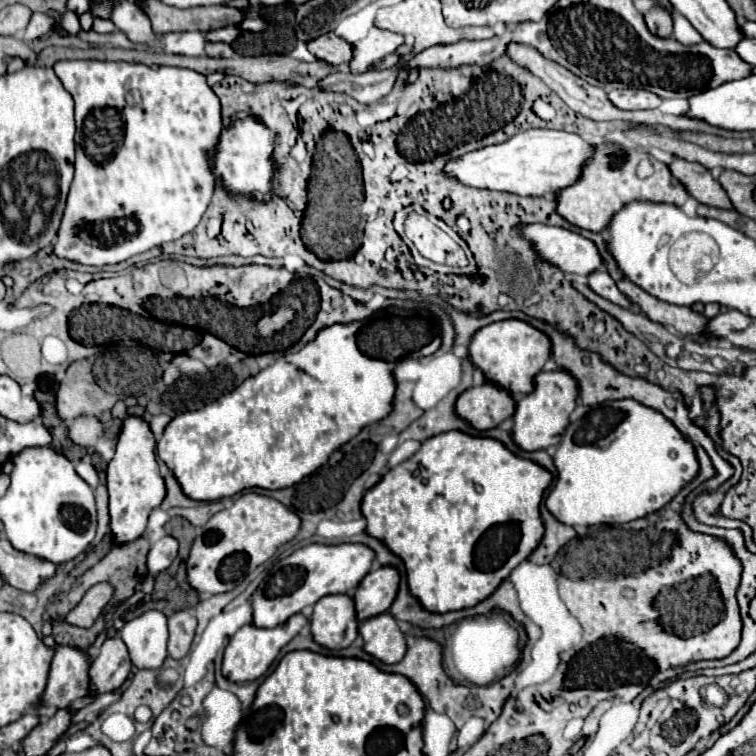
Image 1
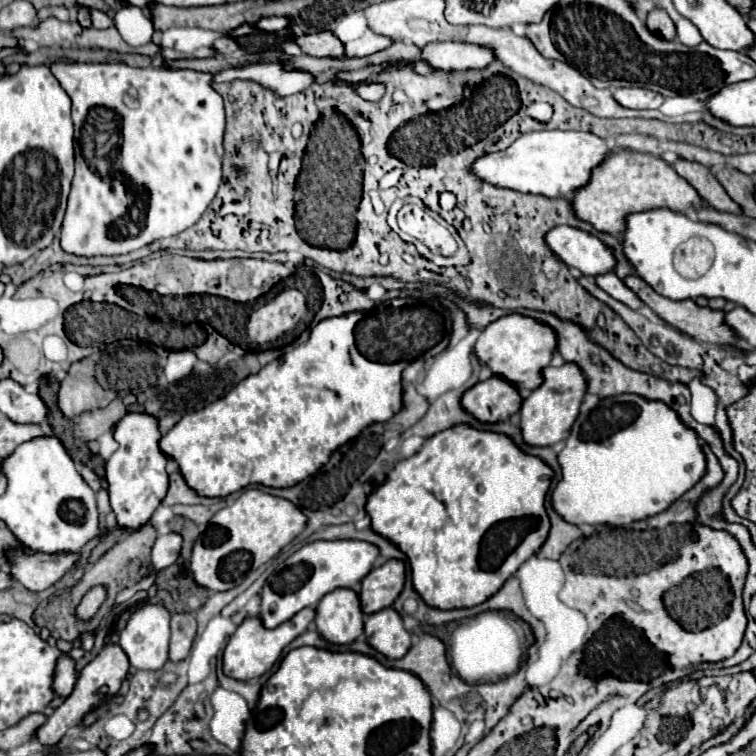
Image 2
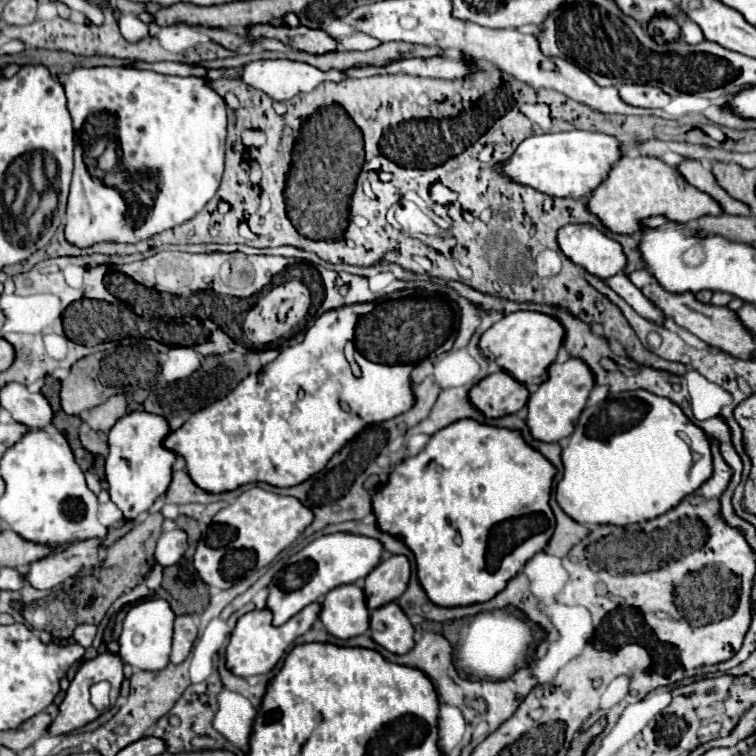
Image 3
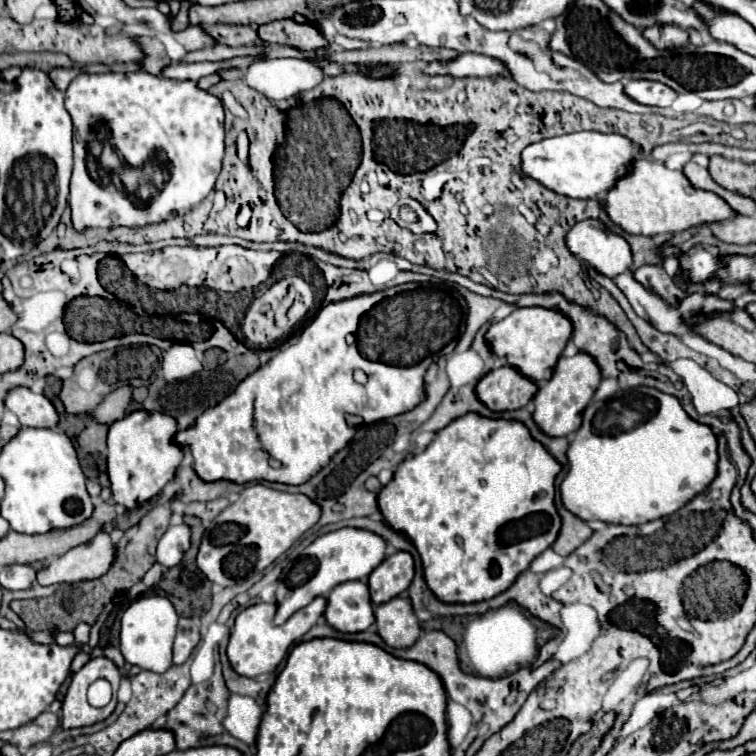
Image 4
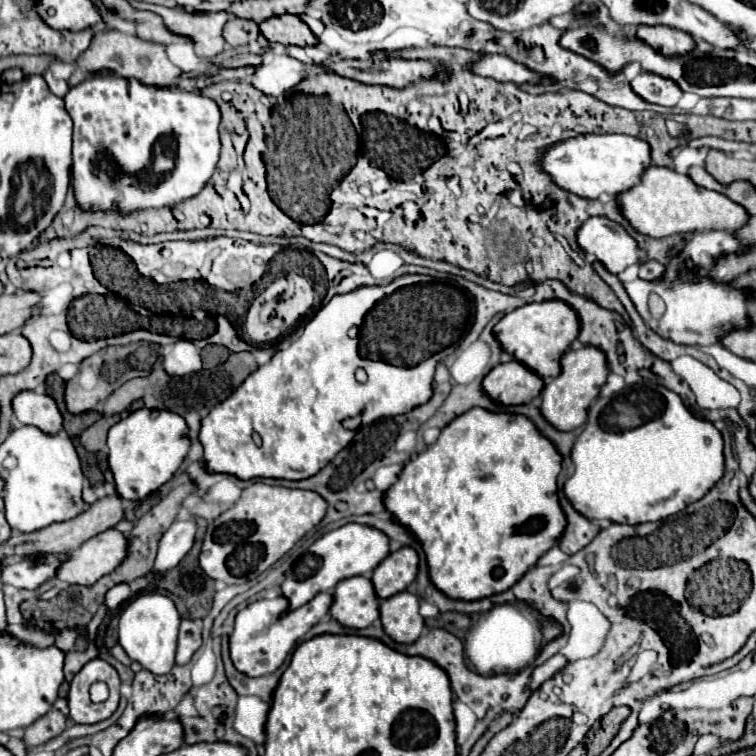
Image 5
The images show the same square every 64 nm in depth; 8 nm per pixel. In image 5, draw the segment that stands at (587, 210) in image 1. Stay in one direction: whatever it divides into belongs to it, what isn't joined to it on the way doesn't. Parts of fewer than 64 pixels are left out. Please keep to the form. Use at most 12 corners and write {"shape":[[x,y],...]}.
{"shape":[[658,166],[616,200],[654,238],[738,230],[728,196]]}

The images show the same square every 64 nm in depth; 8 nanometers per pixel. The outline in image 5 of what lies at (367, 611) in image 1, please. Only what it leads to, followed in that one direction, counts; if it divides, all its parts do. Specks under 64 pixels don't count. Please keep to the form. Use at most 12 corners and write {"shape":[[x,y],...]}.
{"shape":[[410,546],[386,556],[372,574],[378,598],[406,590],[418,574]]}

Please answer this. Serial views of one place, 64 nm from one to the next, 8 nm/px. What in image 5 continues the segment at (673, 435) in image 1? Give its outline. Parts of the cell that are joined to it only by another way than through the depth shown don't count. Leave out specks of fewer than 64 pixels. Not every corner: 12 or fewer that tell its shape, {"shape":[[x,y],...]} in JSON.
{"shape":[[676,392],[592,402],[564,484],[638,526],[702,500],[724,440]]}

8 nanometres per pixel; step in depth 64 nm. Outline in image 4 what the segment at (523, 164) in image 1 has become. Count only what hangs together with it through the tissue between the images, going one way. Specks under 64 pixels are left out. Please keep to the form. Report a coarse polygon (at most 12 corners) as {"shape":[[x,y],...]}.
{"shape":[[620,134],[530,144],[522,172],[570,198],[598,198],[642,154]]}

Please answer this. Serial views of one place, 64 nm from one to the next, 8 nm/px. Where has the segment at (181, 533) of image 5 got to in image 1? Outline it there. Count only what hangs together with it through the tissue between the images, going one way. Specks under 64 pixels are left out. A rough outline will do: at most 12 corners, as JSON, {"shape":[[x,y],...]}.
{"shape":[[164,536],[148,552],[148,570],[158,574],[178,556],[178,540]]}

